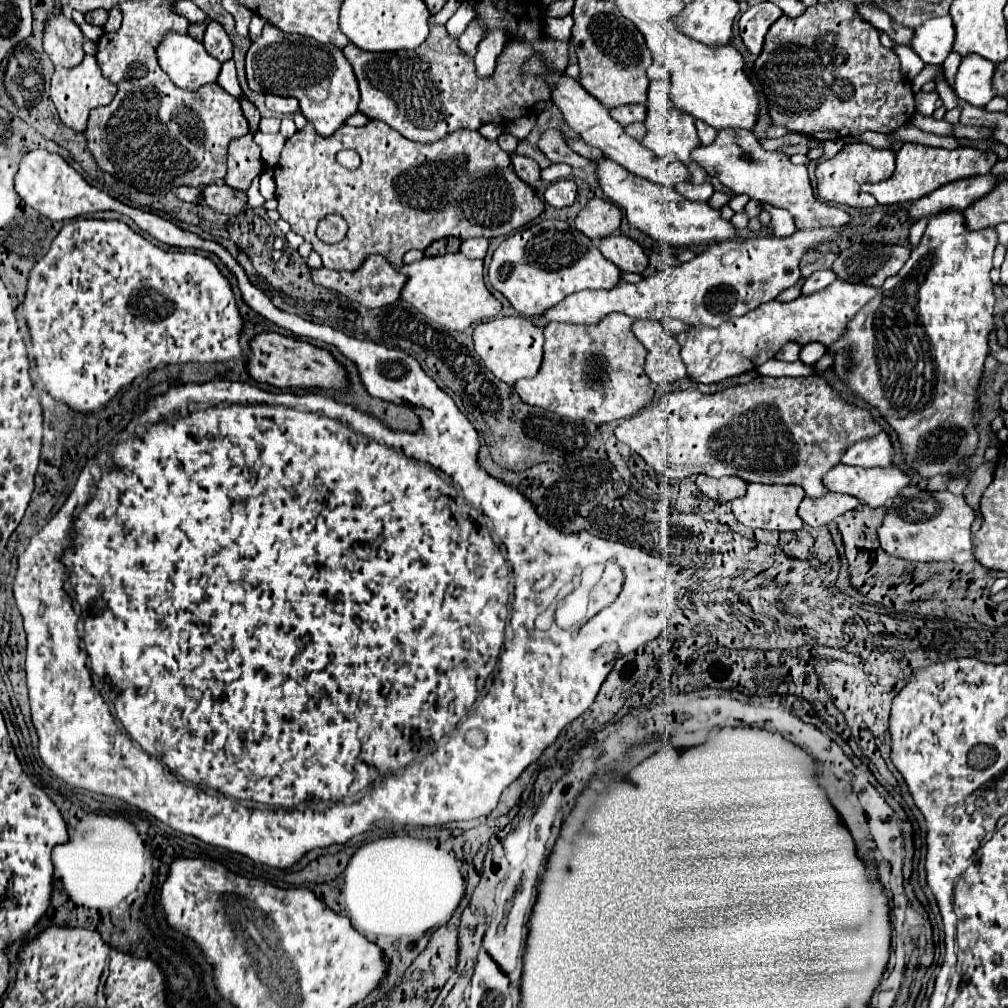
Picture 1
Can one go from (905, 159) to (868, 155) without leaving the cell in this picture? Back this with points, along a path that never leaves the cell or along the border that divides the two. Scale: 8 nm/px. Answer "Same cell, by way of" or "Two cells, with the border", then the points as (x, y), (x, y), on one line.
Two cells, with the border (877, 203), (874, 196), (863, 193), (862, 187), (867, 183), (878, 183), (888, 180), (895, 170), (896, 153)

